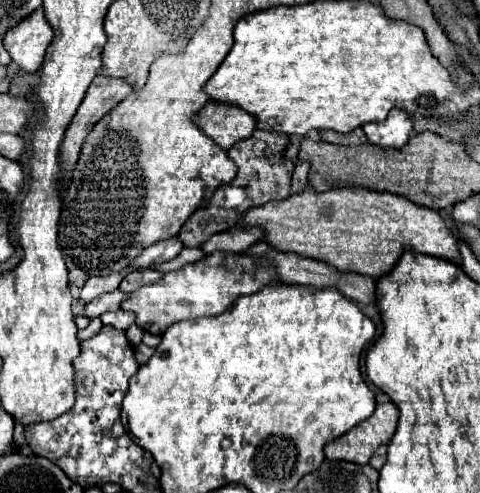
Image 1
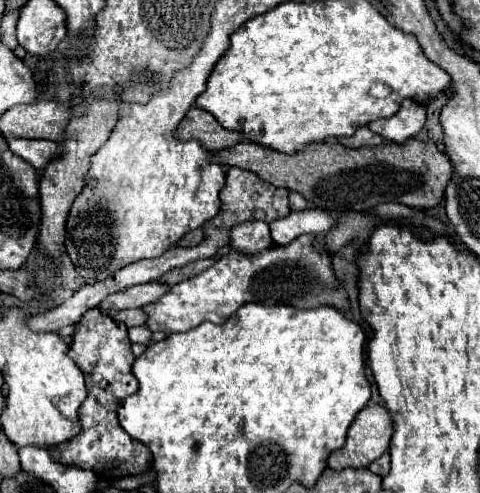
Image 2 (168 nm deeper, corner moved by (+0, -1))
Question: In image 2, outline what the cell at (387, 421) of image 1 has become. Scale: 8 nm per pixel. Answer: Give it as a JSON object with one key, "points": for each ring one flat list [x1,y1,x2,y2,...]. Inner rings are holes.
{"points":[[365,405,347,431,347,443,329,457,329,467,335,471,347,467,369,467,379,459,391,441,393,425,383,405]]}

